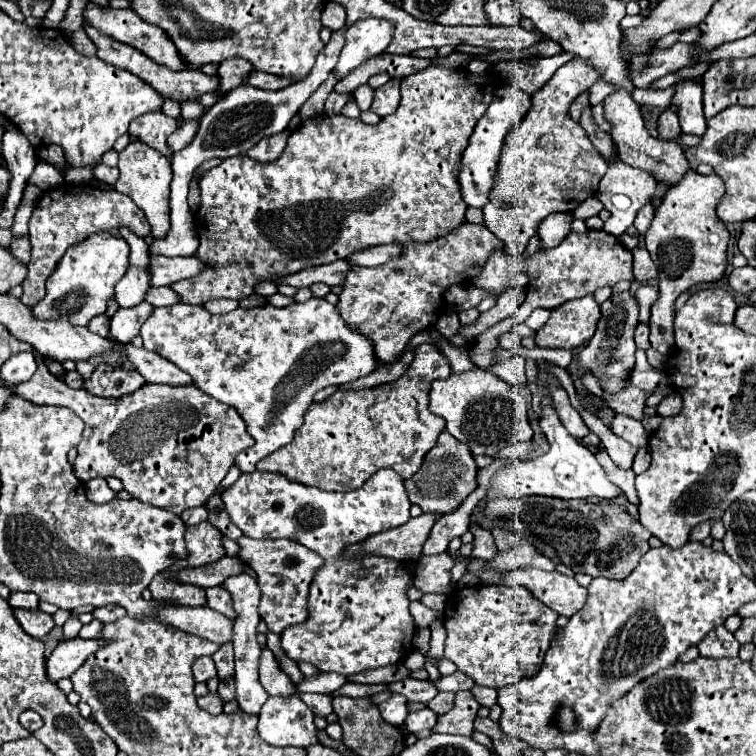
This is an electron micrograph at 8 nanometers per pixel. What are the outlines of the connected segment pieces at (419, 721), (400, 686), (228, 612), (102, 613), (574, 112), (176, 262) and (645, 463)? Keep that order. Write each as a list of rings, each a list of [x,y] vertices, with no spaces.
[[[425,707],[421,711],[409,713],[407,719],[405,719],[405,727],[407,727],[409,733],[417,733],[417,731],[423,731],[423,729],[435,729],[437,717],[439,715],[435,715],[435,711],[431,711],[429,707]]]
[[[403,679],[397,683],[389,683],[391,693],[403,695],[409,703],[427,703],[437,695],[437,689],[429,681],[417,681],[417,679]]]
[[[221,585],[209,587],[209,589],[207,589],[207,605],[209,605],[211,609],[215,609],[217,613],[229,617],[229,619],[235,619],[233,601],[231,601],[231,595],[227,593],[225,587],[221,587]]]
[[[99,607],[93,611],[93,617],[99,619],[101,623],[113,623],[125,615],[123,607]]]
[[[589,92],[579,95],[569,108],[569,115],[574,121],[579,121],[582,111],[589,104]]]
[[[197,255],[191,257],[151,257],[151,285],[163,287],[173,285],[181,279],[203,273],[209,265]]]
[[[639,449],[637,455],[635,455],[635,461],[633,461],[633,471],[635,473],[643,473],[651,463],[651,455],[647,449]]]

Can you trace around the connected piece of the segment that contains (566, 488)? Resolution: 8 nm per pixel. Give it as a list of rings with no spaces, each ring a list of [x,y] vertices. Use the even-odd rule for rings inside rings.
[[[535,361],[535,371],[537,371],[535,383],[541,393],[541,413],[543,413],[539,425],[549,442],[550,449],[545,455],[535,457],[531,461],[517,461],[513,465],[505,465],[503,469],[499,469],[491,481],[493,491],[499,497],[511,497],[511,499],[527,497],[527,495],[547,495],[547,497],[561,497],[561,499],[589,499],[589,497],[611,499],[611,497],[617,497],[621,493],[621,489],[607,479],[607,475],[605,475],[603,467],[597,463],[595,455],[587,447],[583,447],[577,439],[573,439],[561,423],[561,419],[555,411],[553,397],[549,393],[549,385],[551,383],[559,385],[559,379],[547,371],[547,365],[551,365],[551,363]]]

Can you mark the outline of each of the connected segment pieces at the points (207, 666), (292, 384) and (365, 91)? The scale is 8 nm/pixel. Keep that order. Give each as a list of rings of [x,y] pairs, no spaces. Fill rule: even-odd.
[[[211,657],[195,659],[195,663],[193,663],[193,677],[197,681],[207,681],[207,679],[211,679],[215,675],[217,675],[217,669],[215,669],[215,663],[213,663]]]
[[[317,297],[305,303],[291,303],[283,309],[271,305],[253,309],[239,307],[223,315],[211,315],[205,307],[187,303],[155,307],[149,319],[143,323],[139,335],[143,337],[145,349],[159,353],[161,357],[177,365],[181,371],[189,373],[193,383],[203,393],[237,409],[237,413],[247,423],[247,433],[255,439],[255,445],[247,451],[241,451],[239,459],[235,461],[235,465],[243,473],[255,471],[259,459],[271,455],[293,439],[295,431],[303,425],[303,415],[311,407],[313,395],[319,389],[325,389],[329,385],[343,385],[359,377],[371,375],[381,363],[375,357],[373,341],[365,333],[343,323],[335,305]],[[339,343],[345,347],[345,351],[339,351],[335,347]]]
[[[361,85],[359,89],[353,91],[353,97],[355,97],[355,103],[359,105],[359,109],[367,111],[371,107],[371,101],[373,101],[373,89],[369,85]]]

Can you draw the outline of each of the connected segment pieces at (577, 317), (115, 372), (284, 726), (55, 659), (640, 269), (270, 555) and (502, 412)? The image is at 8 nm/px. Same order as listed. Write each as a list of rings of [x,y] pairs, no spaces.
[[[593,295],[571,299],[551,311],[549,321],[535,333],[537,347],[547,349],[577,349],[595,333],[601,317]]]
[[[99,365],[93,371],[91,381],[83,385],[89,393],[97,397],[119,397],[125,393],[131,393],[139,389],[145,383],[145,379],[133,371],[133,369],[119,369],[119,367],[109,367],[109,365]]]
[[[269,697],[259,713],[257,731],[263,741],[277,747],[309,747],[317,743],[317,727],[313,725],[313,711],[299,699],[293,697]]]
[[[65,639],[59,641],[53,653],[47,659],[47,671],[53,681],[59,681],[63,677],[71,677],[89,655],[93,655],[97,649],[105,647],[105,639]]]
[[[645,247],[633,249],[633,271],[635,271],[637,281],[649,281],[649,279],[659,277],[659,271],[655,263],[651,261],[651,255]]]
[[[243,537],[237,541],[241,547],[239,557],[249,563],[249,567],[257,573],[257,583],[261,587],[261,603],[259,615],[267,623],[269,631],[281,633],[283,627],[301,623],[307,619],[307,595],[309,583],[315,573],[323,567],[323,559],[303,547],[293,539],[251,539]]]
[[[489,371],[451,373],[451,377],[445,381],[433,381],[429,393],[429,411],[443,417],[447,421],[445,429],[455,439],[465,443],[473,455],[495,455],[517,441],[533,439],[527,401],[521,393],[507,385],[507,381]]]

